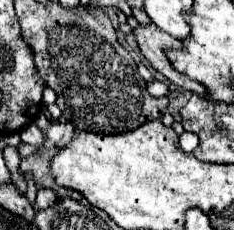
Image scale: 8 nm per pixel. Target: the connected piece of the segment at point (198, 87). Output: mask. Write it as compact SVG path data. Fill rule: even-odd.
M150 24L150 26L138 26L134 30L134 36L138 40L140 50L150 60L150 64L152 64L154 70L158 70L160 74L164 74L172 84L176 84L176 86L180 86L184 90L196 92L198 96L204 98L206 88L202 84L198 84L198 82L194 82L192 78L186 78L186 74L174 70L170 58L166 56L166 50L178 50L178 48L182 48L182 42L180 40L176 40L170 34L162 32L154 24Z

